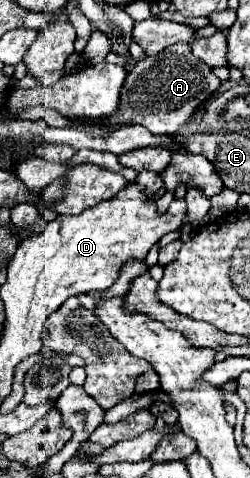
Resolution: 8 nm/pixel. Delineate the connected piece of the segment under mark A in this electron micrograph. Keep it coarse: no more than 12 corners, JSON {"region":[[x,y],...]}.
{"region":[[174,44],[126,76],[108,124],[182,130],[220,80]]}

